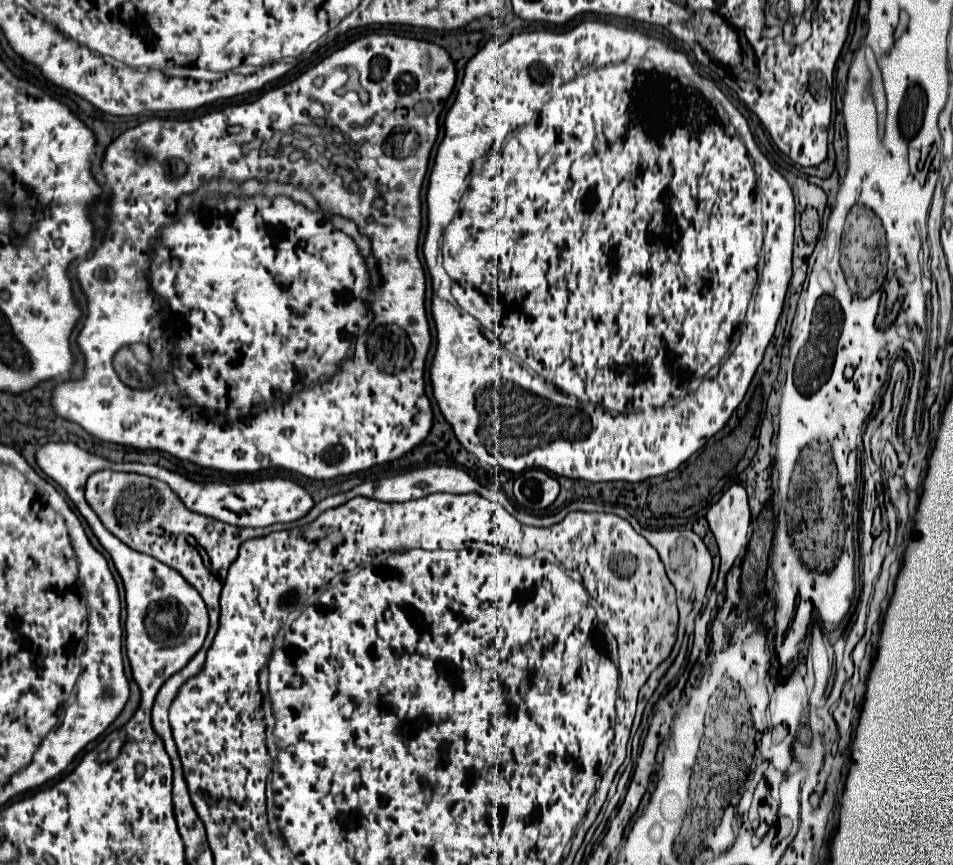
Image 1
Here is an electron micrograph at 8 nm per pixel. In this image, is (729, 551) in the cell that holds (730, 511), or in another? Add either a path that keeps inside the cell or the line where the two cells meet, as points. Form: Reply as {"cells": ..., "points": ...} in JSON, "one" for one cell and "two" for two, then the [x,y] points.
{"cells":"one","points":[[730,531]]}

